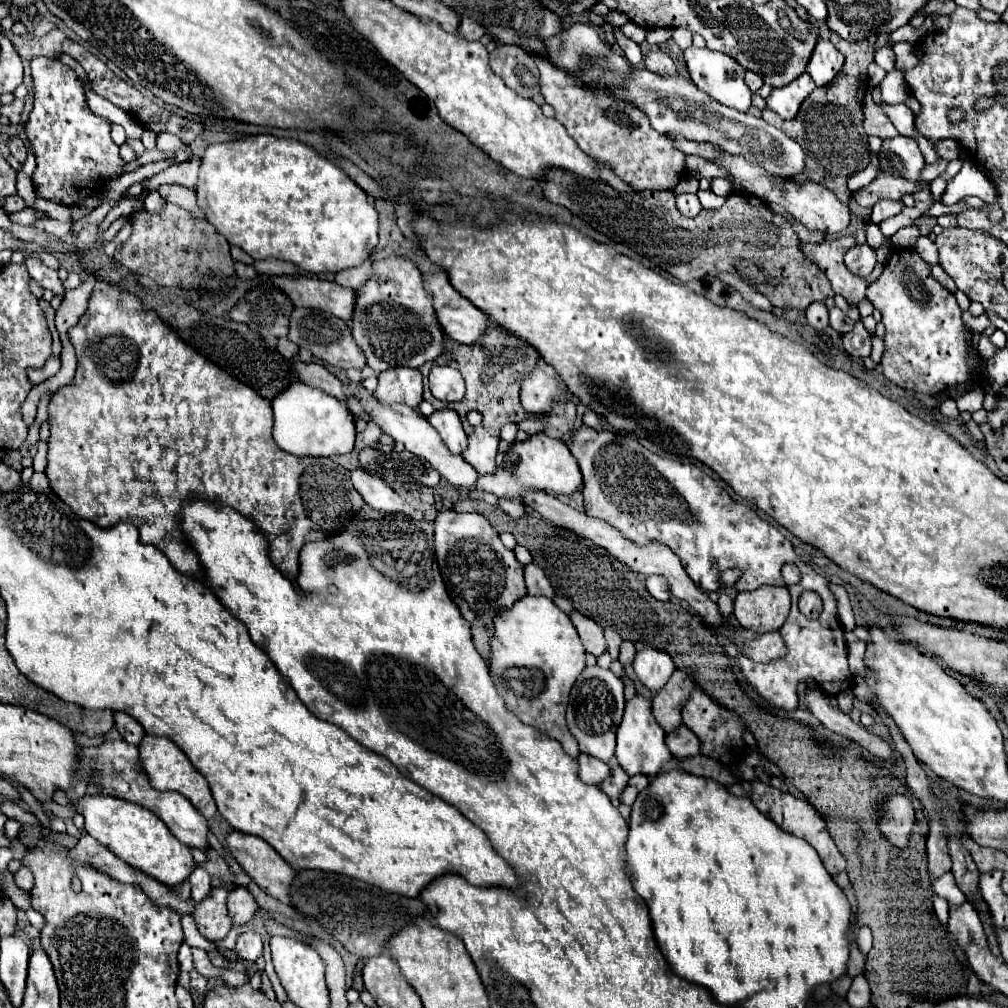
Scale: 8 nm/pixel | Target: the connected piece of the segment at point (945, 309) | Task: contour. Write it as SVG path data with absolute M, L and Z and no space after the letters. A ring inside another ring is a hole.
M892 250L882 276L868 286L866 298L882 312L886 350L880 366L884 376L896 386L934 396L946 388L964 386L980 378L980 370L968 366L966 330L954 294L932 278L930 264L914 250Z

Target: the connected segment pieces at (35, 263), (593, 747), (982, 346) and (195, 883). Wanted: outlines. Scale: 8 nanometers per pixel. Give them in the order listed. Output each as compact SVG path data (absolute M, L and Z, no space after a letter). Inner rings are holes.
M28 258L24 264L28 266L30 276L32 276L32 278L34 278L34 280L44 288L44 290L50 290L54 296L64 298L66 288L64 288L62 282L58 280L58 272L56 272L56 270L44 266L38 258Z
M594 666L594 668L586 668L578 676L578 680L570 692L570 700L568 700L568 708L566 708L566 722L568 722L570 734L578 740L580 752L594 756L602 762L608 762L614 756L616 730L622 722L624 704L626 704L624 702L624 684L610 670Z
M980 334L980 342L978 342L978 354L980 354L984 360L992 358L992 356L994 356L998 350L1000 350L1000 348L996 348L996 346L990 342L990 338L988 338L986 334Z
M196 866L188 880L190 880L190 888L192 888L192 900L200 902L200 900L204 900L204 896L210 894L212 878L208 876L208 872L202 866Z

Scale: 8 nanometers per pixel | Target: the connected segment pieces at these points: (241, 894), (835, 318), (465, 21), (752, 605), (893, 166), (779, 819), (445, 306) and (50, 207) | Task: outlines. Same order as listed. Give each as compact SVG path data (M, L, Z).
M236 886L228 894L228 916L234 926L242 926L250 922L252 916L256 914L256 908L258 906L254 902L254 896L244 886Z
M834 306L834 308L830 308L830 326L832 326L838 334L846 334L846 332L852 330L854 322L852 322L838 306Z
M462 18L460 28L458 28L458 34L460 36L466 36L468 40L480 40L484 36L484 28L482 28L482 24L474 22L472 18Z
M760 586L752 592L740 592L734 600L734 616L742 628L754 634L776 632L790 612L788 588Z
M898 134L882 142L882 150L878 154L878 166L880 172L888 172L892 176L920 180L920 170L924 168L924 156L914 138Z
M760 780L736 782L736 784L726 786L726 788L728 788L732 794L736 794L736 796L750 796L750 800L754 802L754 806L756 806L762 814L766 814L770 820L774 820L782 830L786 830L786 832L790 832L790 834L796 834L798 838L804 838L810 846L814 846L814 850L818 852L822 864L826 866L826 870L828 870L832 876L836 876L838 872L842 872L842 868L844 868L844 858L842 858L842 854L838 852L834 840L832 840L830 834L828 834L826 820L822 820L822 814L820 814L808 800L796 798L796 796L792 796L792 794L788 794L788 792L782 792L782 790L774 788L774 786L768 786L768 784L760 782Z
M444 272L424 276L424 286L434 296L434 308L444 332L460 344L482 344L482 338L488 334L484 312L460 296Z
M34 199L34 208L45 212L49 217L62 222L70 222L71 213L69 207L44 199Z

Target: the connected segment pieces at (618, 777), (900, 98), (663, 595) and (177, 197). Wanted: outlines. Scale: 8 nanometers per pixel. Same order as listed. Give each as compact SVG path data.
M616 766L614 770L612 770L612 780L608 780L608 784L602 784L600 788L608 794L608 798L620 798L620 794L622 794L622 790L626 788L626 784L628 784L628 774L620 768L620 766Z
M892 70L886 74L886 78L880 82L882 86L882 102L884 104L900 104L906 102L908 90L904 84L904 74L900 70Z
M648 576L646 578L646 590L650 592L652 598L656 598L660 602L667 602L671 599L668 583L662 576Z
M166 184L166 186L160 186L158 192L160 192L160 196L164 200L180 204L180 206L184 206L184 210L190 210L196 216L204 218L204 212L200 212L200 208L196 204L196 192L194 190L188 190L184 186L170 186L170 184Z

